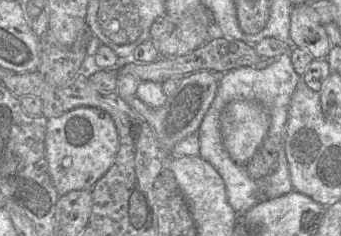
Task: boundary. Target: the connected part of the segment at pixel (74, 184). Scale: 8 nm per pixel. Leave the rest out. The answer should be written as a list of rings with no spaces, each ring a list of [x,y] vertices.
[[[78,107],[47,120],[45,152],[48,172],[59,196],[75,190],[89,190],[103,177],[114,162],[118,152],[119,139],[111,117],[96,107]]]

